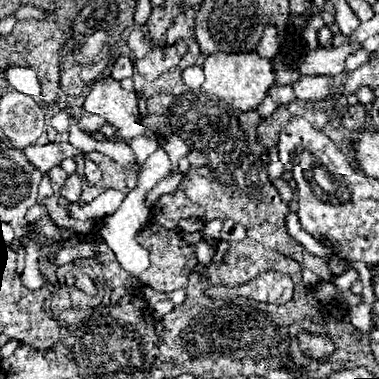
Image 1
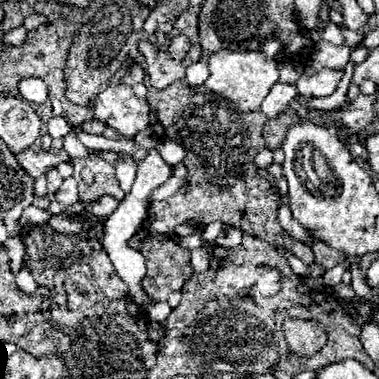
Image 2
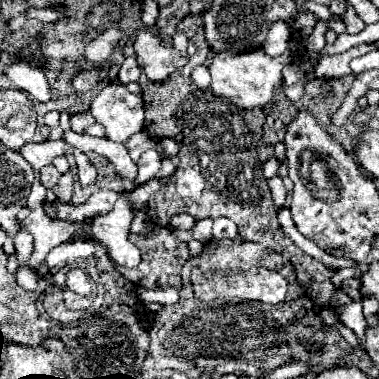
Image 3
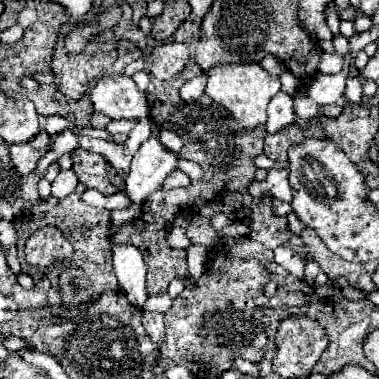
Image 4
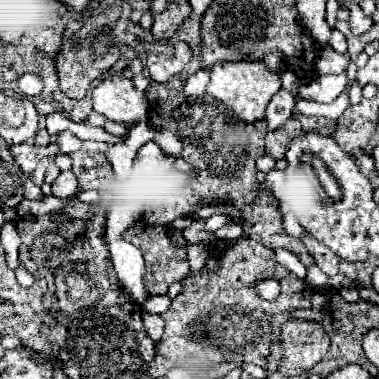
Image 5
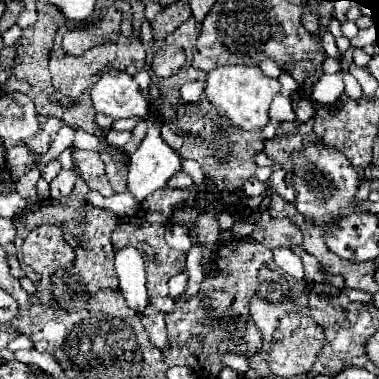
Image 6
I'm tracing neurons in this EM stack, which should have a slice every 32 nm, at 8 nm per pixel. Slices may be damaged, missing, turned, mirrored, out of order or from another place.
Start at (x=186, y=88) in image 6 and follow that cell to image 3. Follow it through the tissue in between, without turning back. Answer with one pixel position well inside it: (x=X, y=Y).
(x=201, y=75)

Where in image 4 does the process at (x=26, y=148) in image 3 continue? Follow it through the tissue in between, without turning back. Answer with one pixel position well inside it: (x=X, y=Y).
(x=25, y=157)

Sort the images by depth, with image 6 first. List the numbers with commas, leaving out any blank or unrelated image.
6, 4, 5, 2, 1, 3

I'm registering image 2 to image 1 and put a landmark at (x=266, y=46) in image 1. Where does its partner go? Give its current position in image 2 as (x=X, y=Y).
(x=270, y=42)

